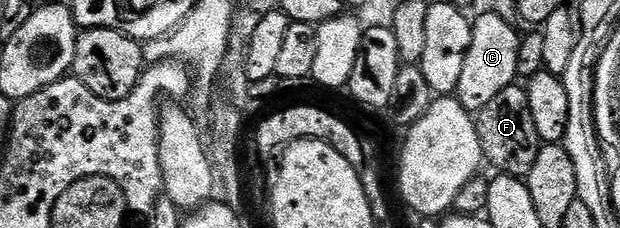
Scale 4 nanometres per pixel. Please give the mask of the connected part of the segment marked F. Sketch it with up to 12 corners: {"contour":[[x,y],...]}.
{"contour":[[523,86],[475,116],[485,160],[526,177],[542,146]]}

